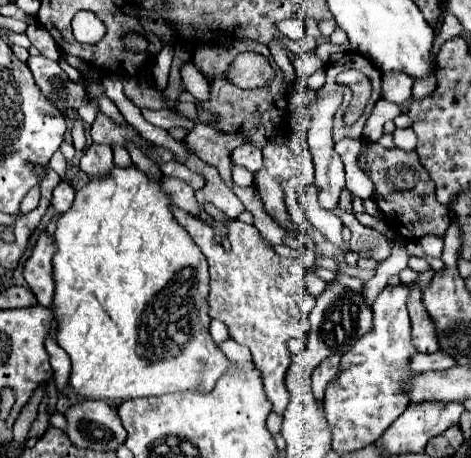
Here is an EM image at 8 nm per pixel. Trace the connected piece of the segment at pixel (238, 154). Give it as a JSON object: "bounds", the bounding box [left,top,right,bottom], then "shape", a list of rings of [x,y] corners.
{"bounds":[232,144,262,172],"shape":[[[244,144],[236,150],[232,150],[232,160],[234,160],[234,164],[238,164],[250,172],[256,172],[262,166],[262,152],[252,144]]]}

